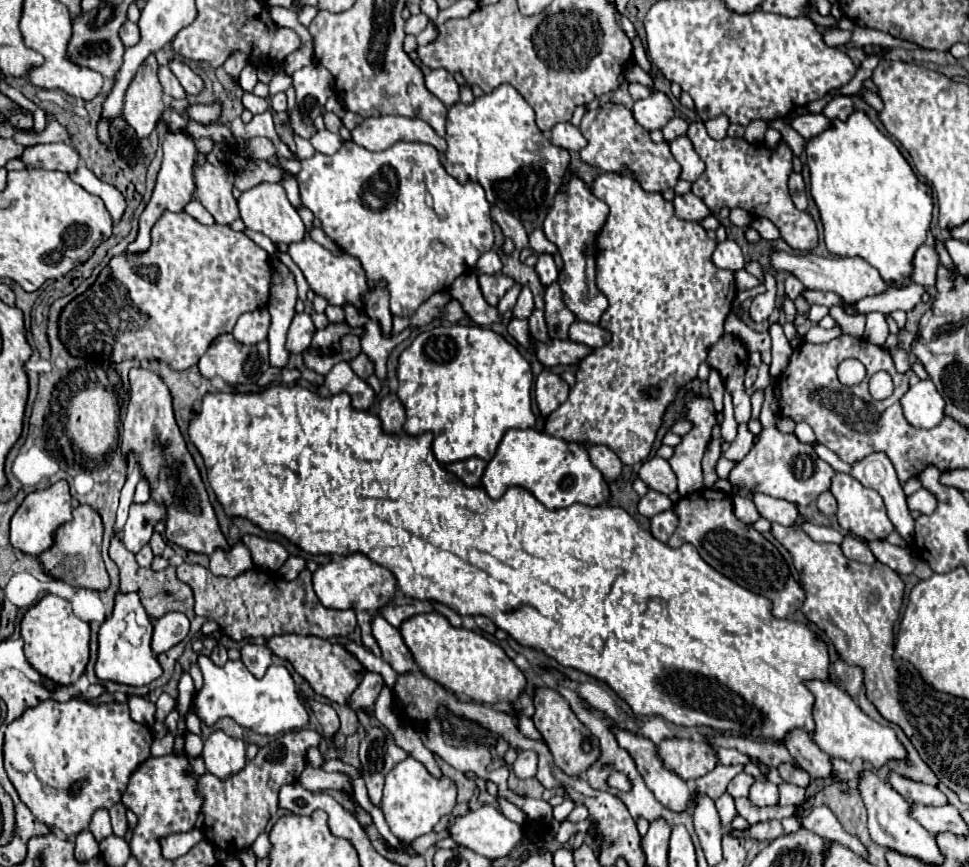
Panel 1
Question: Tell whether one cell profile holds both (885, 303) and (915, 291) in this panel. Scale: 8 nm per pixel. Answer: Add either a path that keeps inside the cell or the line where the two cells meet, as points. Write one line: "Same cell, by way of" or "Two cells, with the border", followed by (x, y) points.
Same cell, by way of (900, 294)

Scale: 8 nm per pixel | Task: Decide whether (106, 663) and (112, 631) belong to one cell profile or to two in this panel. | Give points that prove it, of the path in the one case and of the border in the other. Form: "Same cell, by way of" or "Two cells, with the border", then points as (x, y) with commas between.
Same cell, by way of (108, 648)

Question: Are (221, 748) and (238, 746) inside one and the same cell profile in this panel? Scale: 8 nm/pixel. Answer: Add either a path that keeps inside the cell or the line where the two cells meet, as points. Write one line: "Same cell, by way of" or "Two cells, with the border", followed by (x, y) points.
Same cell, by way of (231, 751)

